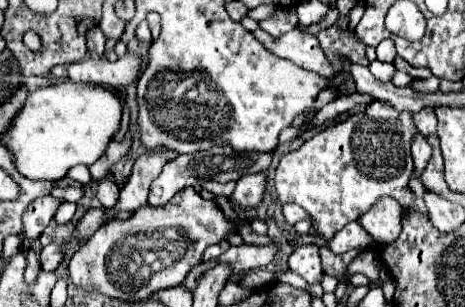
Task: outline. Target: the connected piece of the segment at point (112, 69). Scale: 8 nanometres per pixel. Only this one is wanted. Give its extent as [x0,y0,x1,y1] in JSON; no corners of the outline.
[67,52,143,90]

